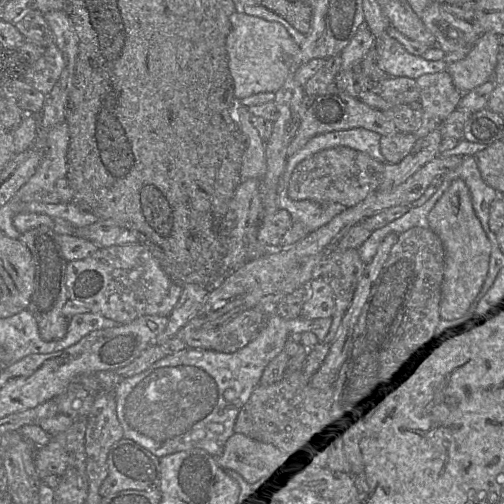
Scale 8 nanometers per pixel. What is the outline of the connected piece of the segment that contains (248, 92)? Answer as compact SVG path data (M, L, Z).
M236 11L231 16L231 31L227 37L226 48L237 100L262 92L276 93L291 72L293 57L300 51L300 46L280 23L242 11Z

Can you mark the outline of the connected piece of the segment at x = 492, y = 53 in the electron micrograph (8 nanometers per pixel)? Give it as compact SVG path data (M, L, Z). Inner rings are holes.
M486 32L464 59L447 64L446 71L456 89L465 94L492 79L499 55L499 35Z

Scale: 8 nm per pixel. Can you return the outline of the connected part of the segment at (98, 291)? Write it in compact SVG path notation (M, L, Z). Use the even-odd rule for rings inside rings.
M142 243L102 247L84 259L69 261L66 287L68 299L82 302L90 312L119 324L130 323L144 315L169 317L183 288L171 281L149 248Z

